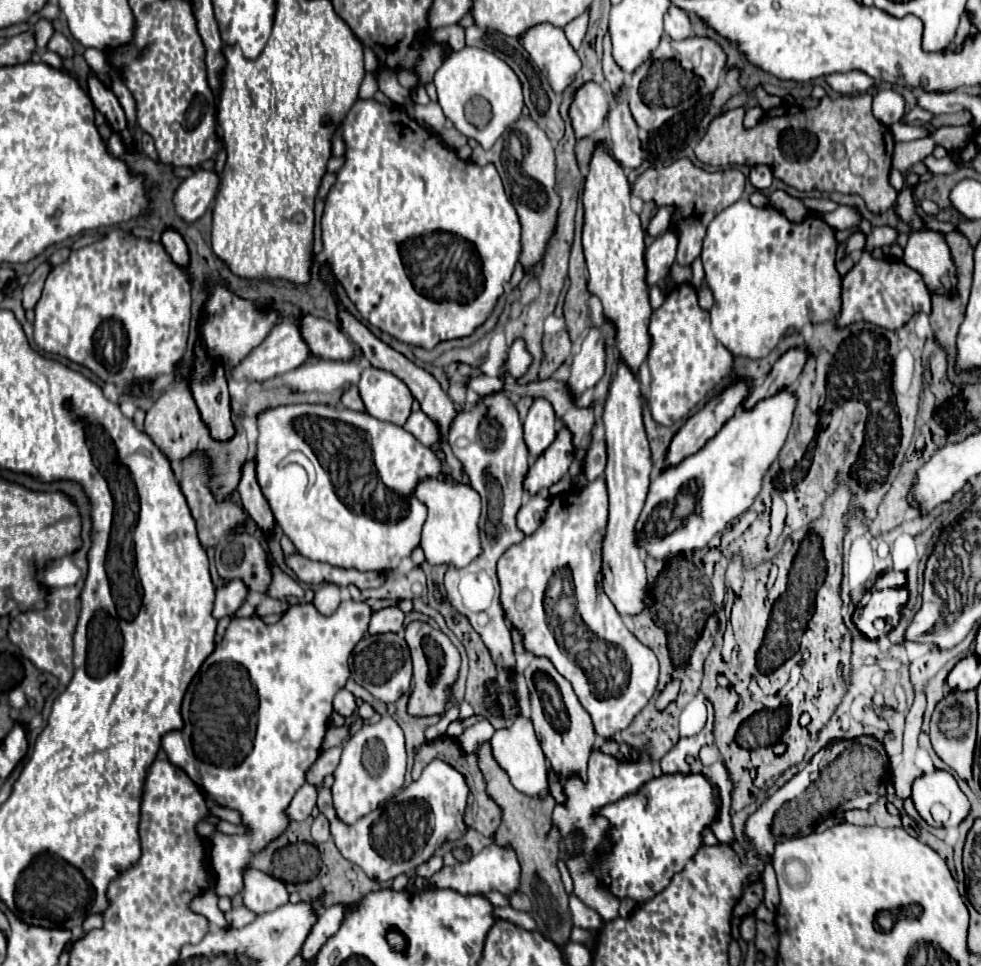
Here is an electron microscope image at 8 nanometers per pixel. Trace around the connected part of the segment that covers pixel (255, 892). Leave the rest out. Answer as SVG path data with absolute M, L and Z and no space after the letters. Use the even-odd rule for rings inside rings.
M252 865L244 869L244 905L256 913L274 911L276 907L288 903L286 885Z

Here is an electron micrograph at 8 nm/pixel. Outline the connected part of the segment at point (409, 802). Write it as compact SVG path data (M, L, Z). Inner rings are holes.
M434 759L418 781L404 787L384 805L380 805L378 815L374 811L366 817L358 819L356 825L344 825L332 805L332 794L329 788L320 789L318 793L318 809L330 821L330 833L334 837L340 853L364 869L370 879L380 883L394 879L396 875L412 875L418 865L428 861L430 853L434 853L442 841L452 841L462 837L466 825L462 821L462 813L467 806L469 788L462 773L454 767L446 765L440 759ZM430 829L430 837L428 837Z

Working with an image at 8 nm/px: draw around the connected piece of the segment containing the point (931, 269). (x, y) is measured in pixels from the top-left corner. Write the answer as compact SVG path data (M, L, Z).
M910 191L898 193L898 215L902 215L902 219L912 225L912 235L908 239L908 245L904 247L902 261L908 267L916 269L924 277L924 283L928 285L930 291L946 293L946 289L954 289L956 269L954 269L954 263L952 263L952 257L950 257L950 251L948 251L948 245L946 245L946 241L940 233L924 229L922 221L914 213L914 203L912 203L912 193Z

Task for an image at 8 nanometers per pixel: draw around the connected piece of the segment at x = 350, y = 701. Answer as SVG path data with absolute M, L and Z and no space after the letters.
M340 689L338 695L334 697L334 711L340 713L342 717L346 717L346 719L350 719L354 715L356 699L354 699L354 695L348 689Z

